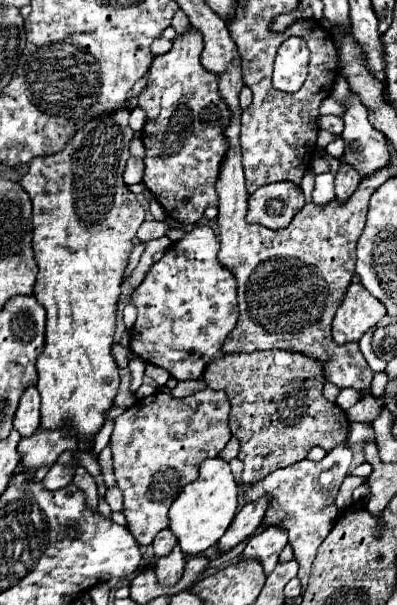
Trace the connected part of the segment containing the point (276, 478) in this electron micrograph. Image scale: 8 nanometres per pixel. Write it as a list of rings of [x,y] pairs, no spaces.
[[[335,447],[329,451],[321,461],[309,463],[309,461],[297,461],[285,469],[277,469],[271,475],[267,475],[263,481],[247,487],[245,499],[255,501],[261,495],[269,495],[269,509],[265,513],[263,523],[269,525],[279,525],[289,531],[289,543],[293,547],[295,559],[299,561],[299,579],[301,585],[307,587],[309,581],[309,571],[311,563],[315,559],[317,547],[321,545],[321,539],[327,537],[331,531],[335,519],[337,519],[337,507],[335,507],[335,495],[339,491],[341,481],[347,475],[347,469],[351,465],[351,449],[345,447]]]

